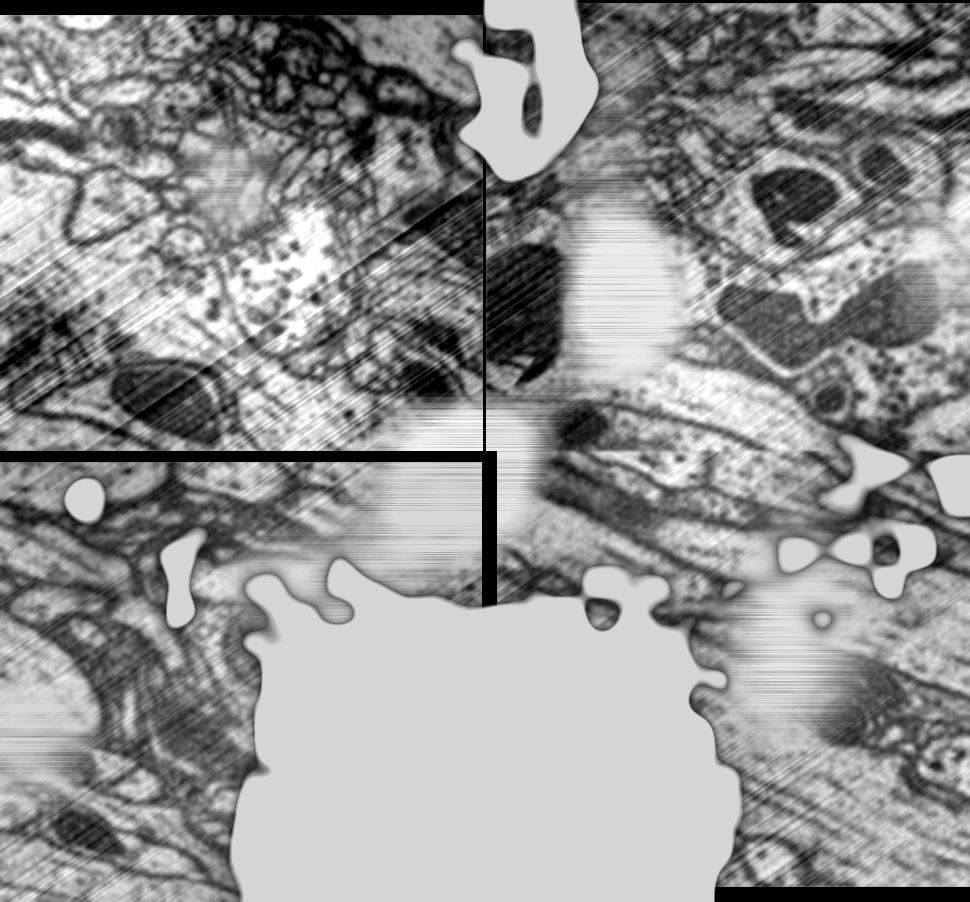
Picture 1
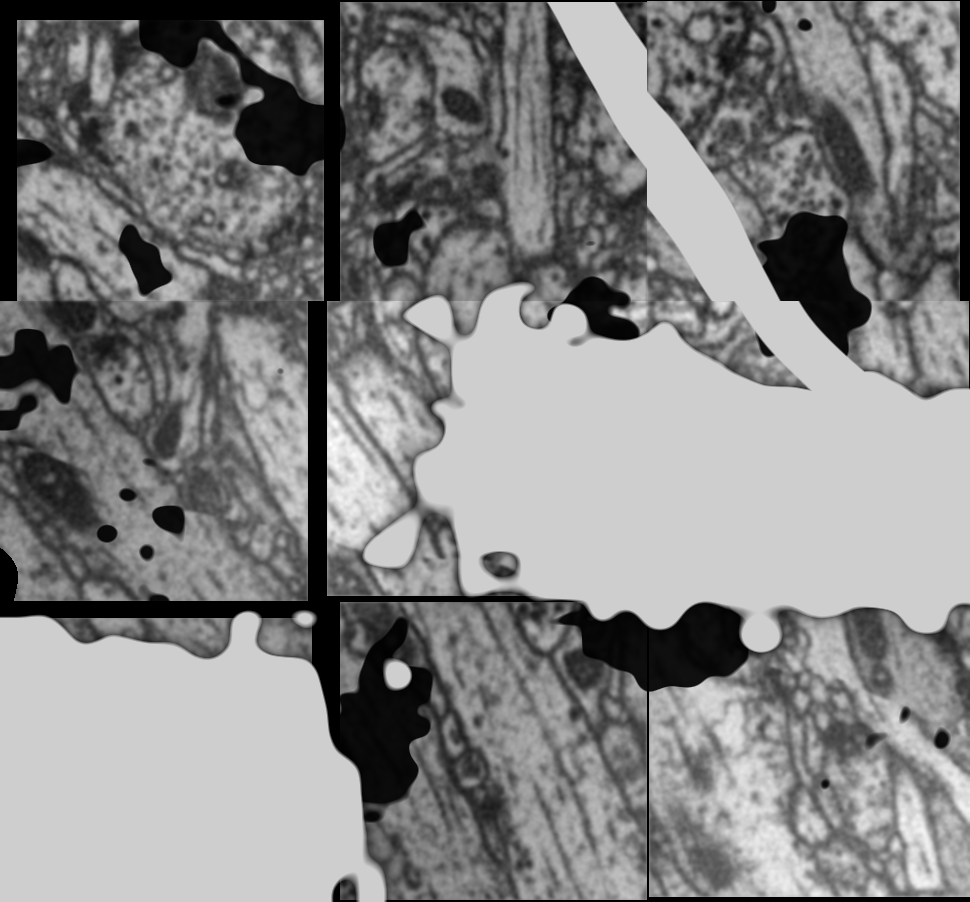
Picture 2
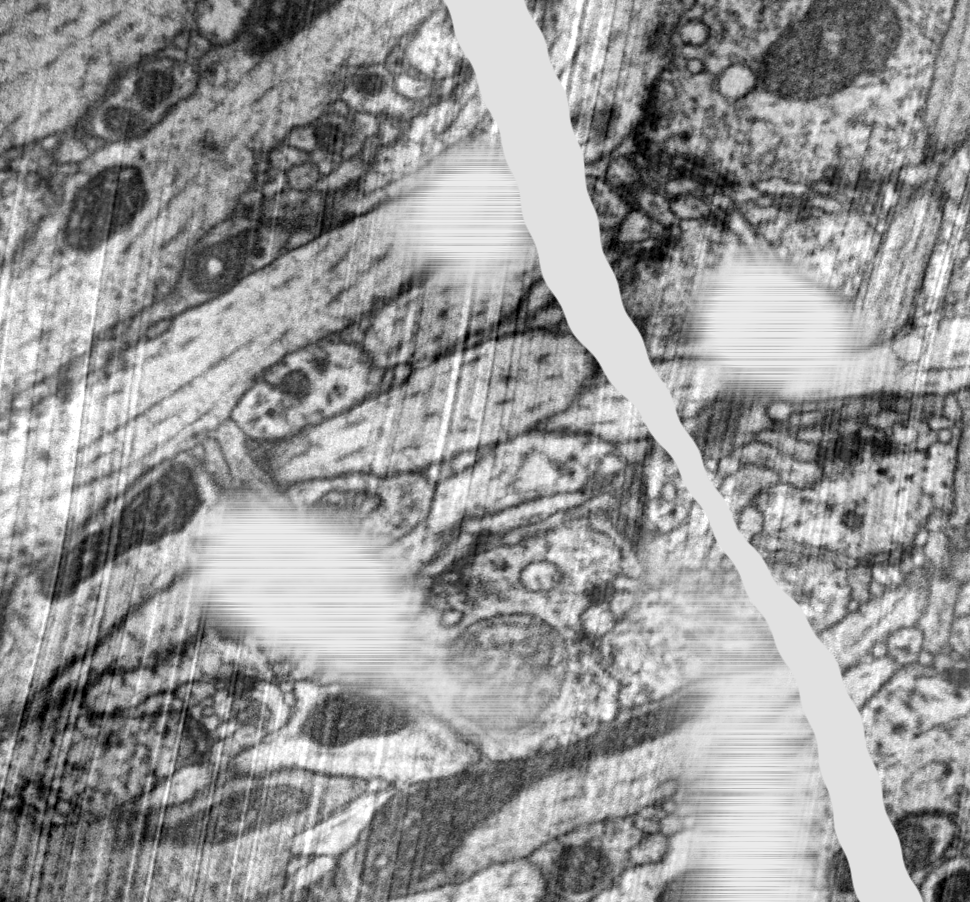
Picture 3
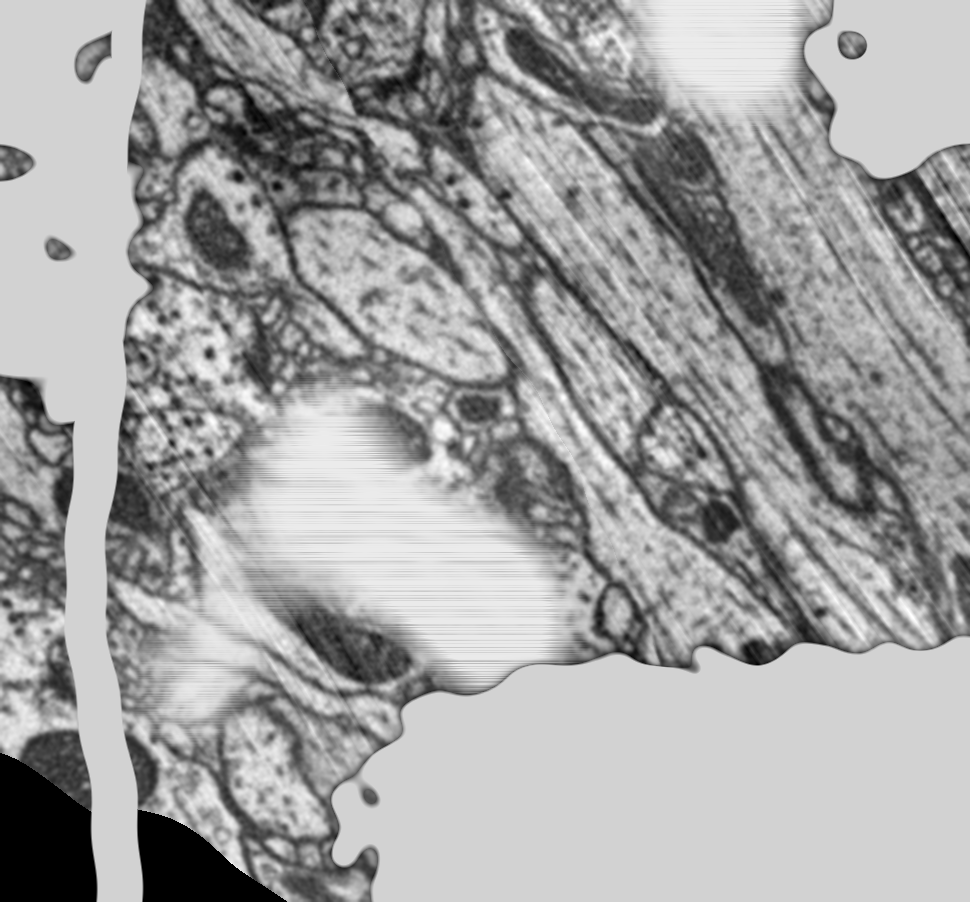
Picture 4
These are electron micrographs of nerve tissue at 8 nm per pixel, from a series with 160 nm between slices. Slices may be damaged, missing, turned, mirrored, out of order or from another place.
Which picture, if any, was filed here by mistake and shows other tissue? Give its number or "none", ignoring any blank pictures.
none

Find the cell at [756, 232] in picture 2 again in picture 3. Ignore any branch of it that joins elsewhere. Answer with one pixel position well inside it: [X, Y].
[685, 546]

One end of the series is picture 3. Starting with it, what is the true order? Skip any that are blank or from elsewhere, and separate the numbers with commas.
3, 2, 4, 1

